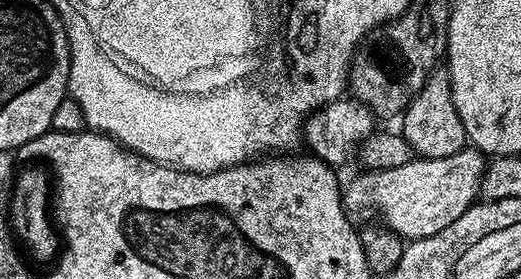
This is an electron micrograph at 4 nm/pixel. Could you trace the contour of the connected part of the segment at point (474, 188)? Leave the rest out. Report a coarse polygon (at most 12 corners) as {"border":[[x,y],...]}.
{"border":[[482,150],[361,171],[349,215],[378,213],[406,242],[478,200]]}

